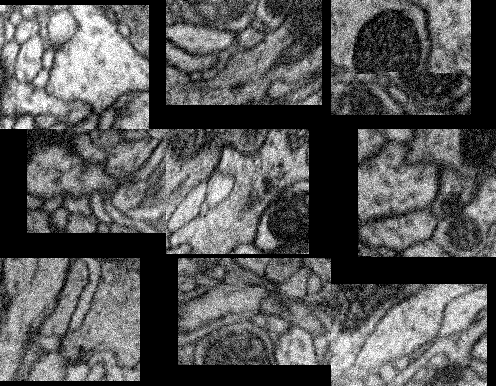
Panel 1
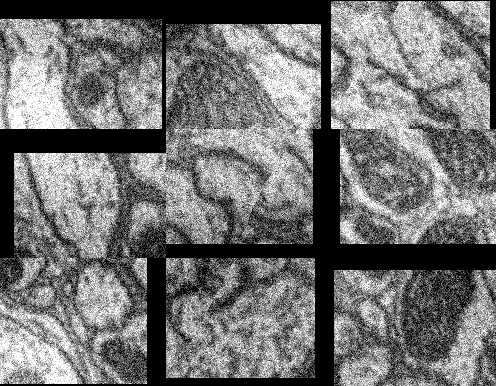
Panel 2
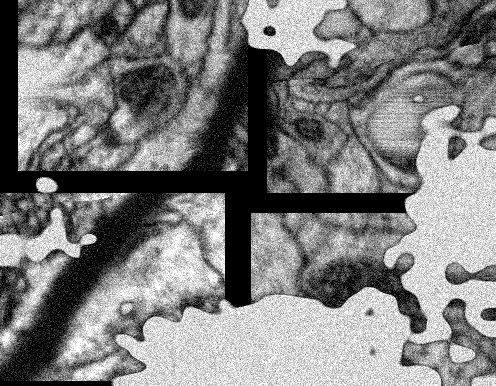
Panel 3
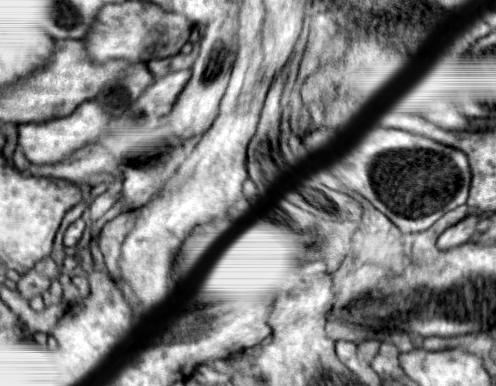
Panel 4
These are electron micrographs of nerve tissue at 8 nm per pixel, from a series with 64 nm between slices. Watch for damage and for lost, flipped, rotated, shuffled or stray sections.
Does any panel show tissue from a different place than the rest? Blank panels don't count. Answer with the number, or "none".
2

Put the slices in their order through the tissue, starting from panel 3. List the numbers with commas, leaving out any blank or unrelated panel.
3, 4, 1

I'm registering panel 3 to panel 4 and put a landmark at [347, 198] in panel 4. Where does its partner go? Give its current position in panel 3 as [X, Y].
[337, 129]

